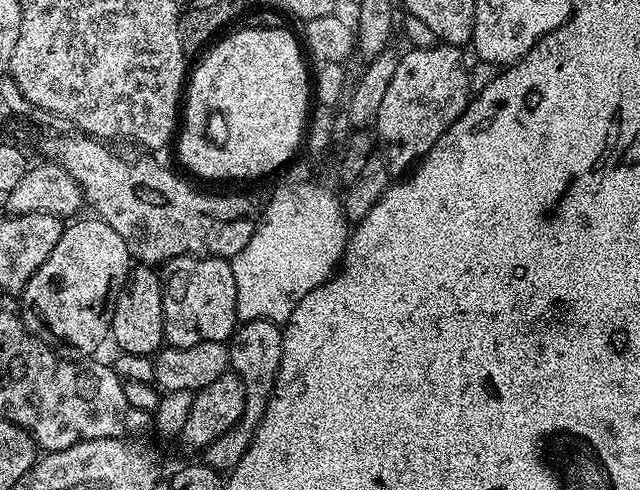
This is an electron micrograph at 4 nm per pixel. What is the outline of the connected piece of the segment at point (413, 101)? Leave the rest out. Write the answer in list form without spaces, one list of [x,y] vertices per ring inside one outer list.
[[[438,42],[433,48],[411,47],[409,51],[398,56],[396,74],[388,82],[388,94],[380,102],[376,121],[376,129],[386,143],[385,159],[394,170],[409,169],[426,156],[472,99],[461,47]]]

